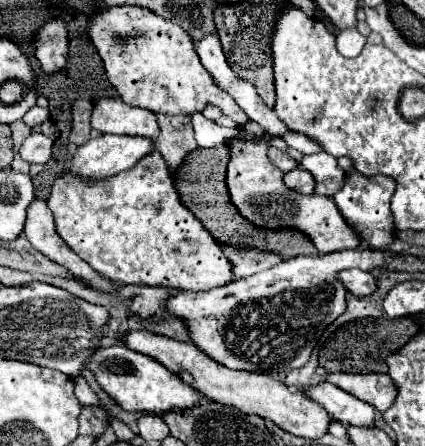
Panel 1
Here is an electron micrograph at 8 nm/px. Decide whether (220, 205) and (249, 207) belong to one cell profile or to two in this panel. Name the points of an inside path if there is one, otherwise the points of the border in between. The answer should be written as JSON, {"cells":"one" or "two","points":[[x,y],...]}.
{"cells":"two","points":[[229,151],[225,184],[228,188],[230,201],[238,210],[238,213],[241,213],[246,221],[260,229],[295,229],[299,231]]}

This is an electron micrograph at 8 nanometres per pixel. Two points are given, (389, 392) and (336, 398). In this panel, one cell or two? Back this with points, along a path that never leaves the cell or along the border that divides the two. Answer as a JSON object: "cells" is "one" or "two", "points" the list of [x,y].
{"cells":"two","points":[[322,381],[332,383],[332,385],[346,390],[346,393],[353,395],[356,399],[360,399],[360,401],[375,407],[377,412]]}

